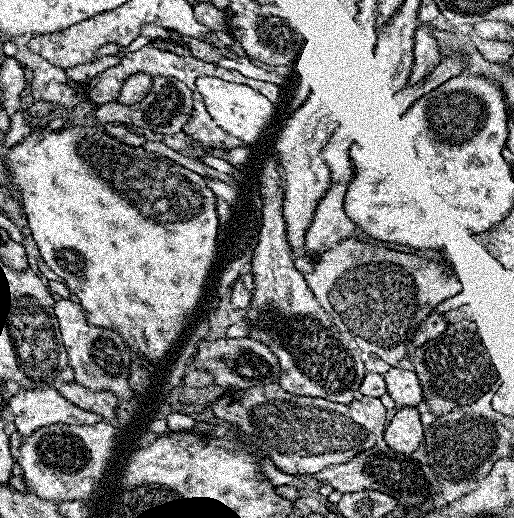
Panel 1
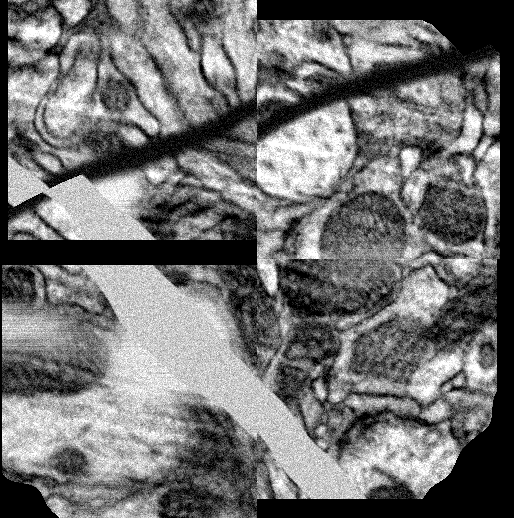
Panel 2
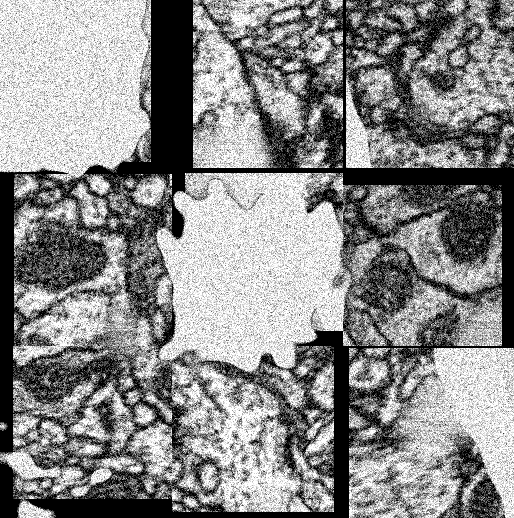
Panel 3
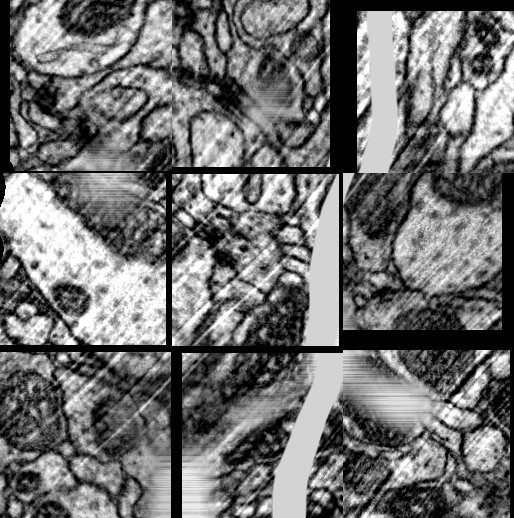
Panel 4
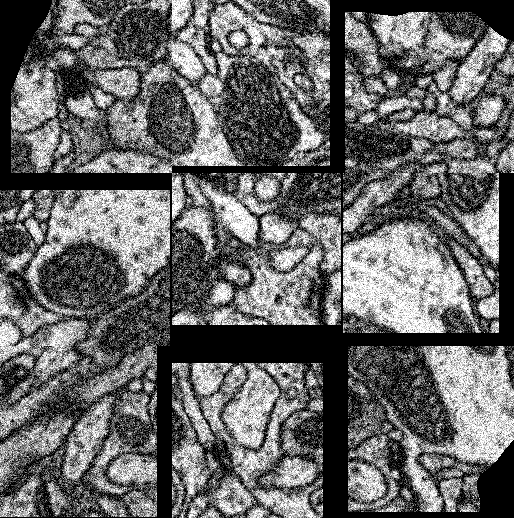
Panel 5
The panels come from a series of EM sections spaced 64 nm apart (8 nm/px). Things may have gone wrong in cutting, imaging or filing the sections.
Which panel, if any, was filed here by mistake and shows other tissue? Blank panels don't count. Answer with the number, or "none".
3

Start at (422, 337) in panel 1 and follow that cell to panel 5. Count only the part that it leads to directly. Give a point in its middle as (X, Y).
(123, 83)

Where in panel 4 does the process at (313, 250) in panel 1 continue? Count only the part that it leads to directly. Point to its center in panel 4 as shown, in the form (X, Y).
(377, 193)

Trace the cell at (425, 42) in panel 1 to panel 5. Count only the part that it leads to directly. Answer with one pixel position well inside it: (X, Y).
(60, 354)

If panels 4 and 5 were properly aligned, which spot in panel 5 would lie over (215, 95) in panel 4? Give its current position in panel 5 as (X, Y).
(229, 455)

